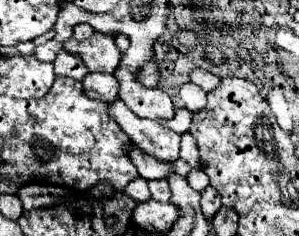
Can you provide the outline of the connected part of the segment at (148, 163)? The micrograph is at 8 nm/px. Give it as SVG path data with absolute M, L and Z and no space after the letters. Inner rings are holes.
M133 142L129 144L127 148L127 154L129 158L133 160L133 166L137 168L137 172L147 178L147 180L153 180L153 178L167 178L169 174L181 174L185 176L189 172L189 164L185 160L175 160L175 162L163 162L163 160L157 160L155 156L143 152L139 146L135 146Z

